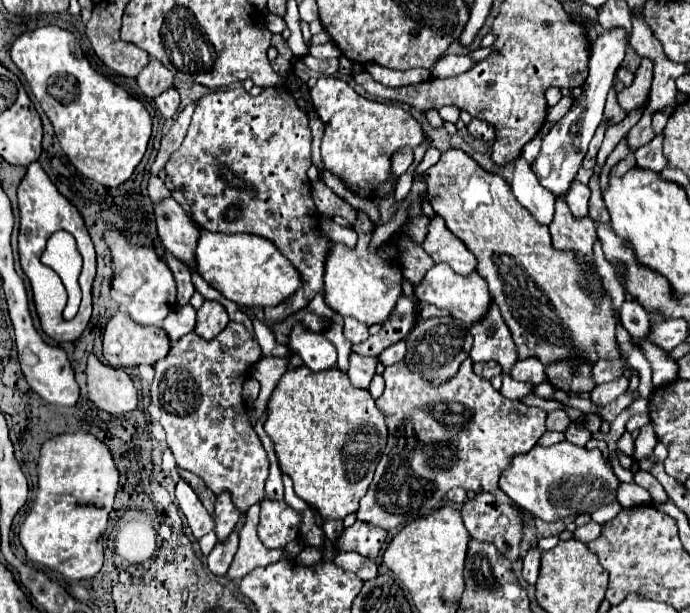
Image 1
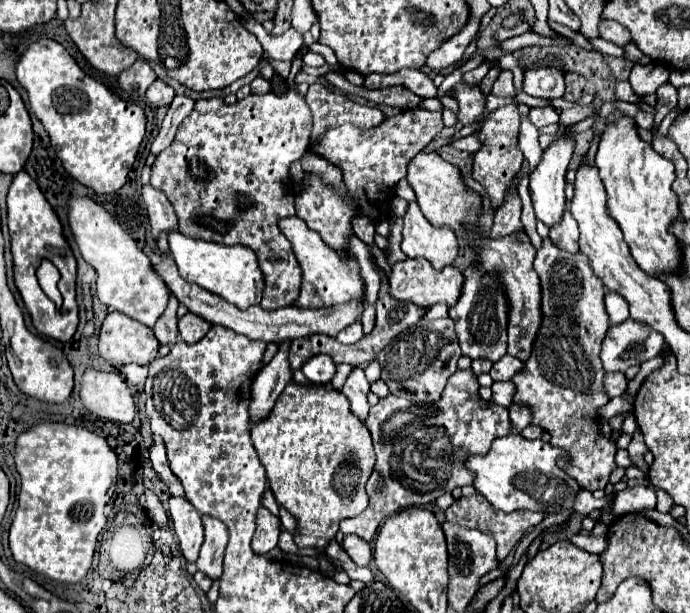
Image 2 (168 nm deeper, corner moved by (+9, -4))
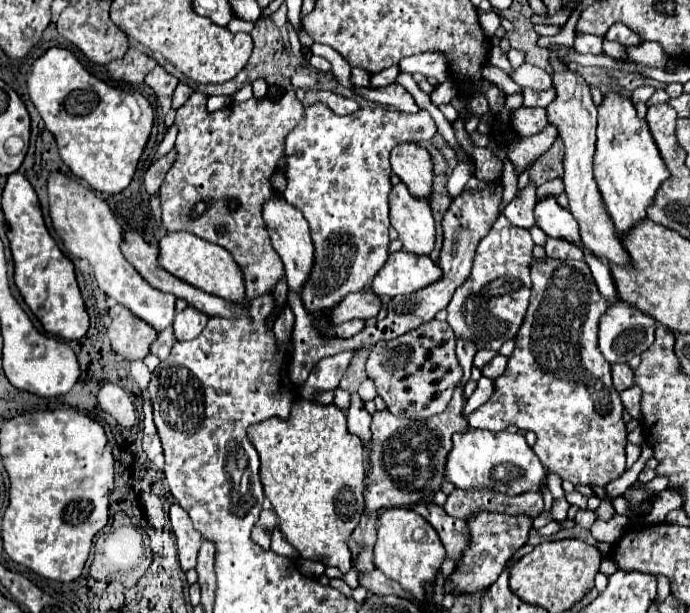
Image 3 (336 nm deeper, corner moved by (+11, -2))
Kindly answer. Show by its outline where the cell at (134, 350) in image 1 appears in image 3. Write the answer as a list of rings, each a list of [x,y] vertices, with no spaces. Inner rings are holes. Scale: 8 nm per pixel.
[[[115,304],[113,308],[109,308],[109,318],[111,318],[111,324],[107,328],[107,336],[111,340],[113,352],[121,354],[125,360],[143,360],[149,354],[149,346],[155,342],[157,332],[147,322],[137,318],[133,312],[125,310],[121,304]]]

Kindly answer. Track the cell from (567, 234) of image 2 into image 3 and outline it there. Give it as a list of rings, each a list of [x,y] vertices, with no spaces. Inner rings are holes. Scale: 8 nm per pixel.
[[[547,238],[547,244],[545,244],[545,250],[547,250],[547,256],[549,258],[573,258],[573,260],[581,260],[585,254],[579,246],[575,246],[573,242],[569,240],[563,240],[563,238]]]

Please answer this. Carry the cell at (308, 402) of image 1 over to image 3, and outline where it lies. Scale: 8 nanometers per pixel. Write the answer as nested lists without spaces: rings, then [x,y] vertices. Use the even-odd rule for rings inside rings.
[[[295,398],[287,420],[269,418],[265,422],[247,428],[247,438],[253,442],[261,458],[261,482],[265,496],[271,500],[273,510],[279,516],[279,528],[289,544],[293,544],[303,558],[321,560],[325,566],[337,566],[341,572],[351,568],[351,552],[345,546],[345,538],[359,526],[363,514],[363,478],[367,450],[361,438],[347,430],[347,416],[335,404],[317,404],[313,400]]]

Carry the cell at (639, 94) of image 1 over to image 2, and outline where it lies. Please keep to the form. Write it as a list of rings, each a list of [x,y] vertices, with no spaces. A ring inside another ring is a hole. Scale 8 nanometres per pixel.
[[[553,98],[549,100],[551,106],[557,106],[561,110],[559,114],[559,124],[565,128],[565,126],[573,126],[581,120],[585,120],[587,116],[591,116],[591,106],[581,106],[581,104],[573,104],[573,102],[567,102],[563,98]]]

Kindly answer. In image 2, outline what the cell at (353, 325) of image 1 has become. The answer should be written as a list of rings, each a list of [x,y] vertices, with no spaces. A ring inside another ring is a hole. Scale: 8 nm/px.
[[[355,322],[351,326],[347,326],[343,332],[337,334],[337,340],[341,344],[355,344],[357,340],[363,338],[363,328],[361,328],[361,322]]]

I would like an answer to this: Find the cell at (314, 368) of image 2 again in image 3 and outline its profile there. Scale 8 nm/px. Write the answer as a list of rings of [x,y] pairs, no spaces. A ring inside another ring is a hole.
[[[339,352],[335,356],[321,358],[313,366],[307,382],[303,384],[305,394],[301,394],[301,396],[313,400],[315,390],[333,390],[333,388],[337,388],[341,376],[345,374],[345,368],[347,368],[351,356],[353,356],[353,352]]]

